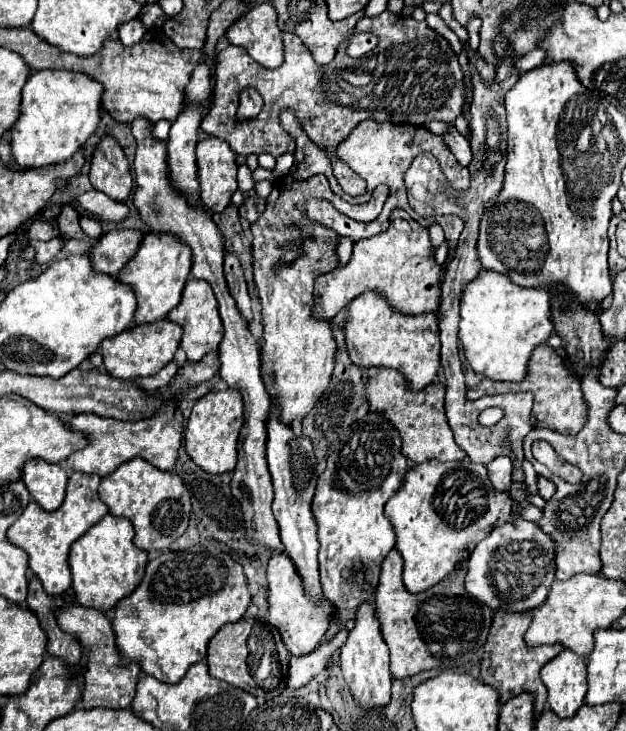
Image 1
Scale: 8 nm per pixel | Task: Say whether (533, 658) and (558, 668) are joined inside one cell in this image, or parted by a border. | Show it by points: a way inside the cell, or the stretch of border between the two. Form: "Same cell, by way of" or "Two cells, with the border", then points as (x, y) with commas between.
Two cells, with the border (547, 707), (547, 688), (545, 687), (545, 685), (543, 685), (543, 682), (541, 681), (540, 672), (541, 669), (548, 662), (551, 662), (564, 649)

